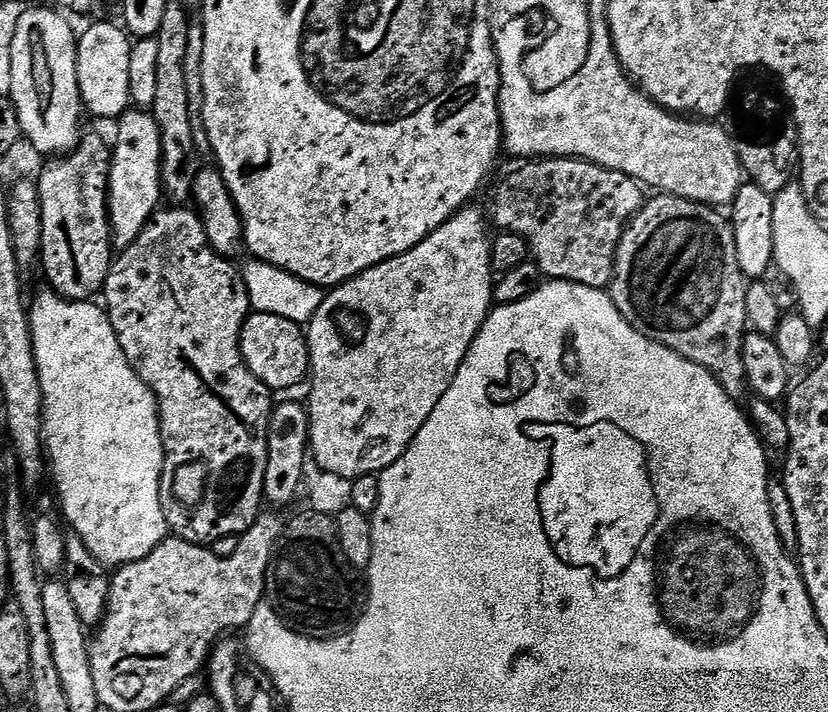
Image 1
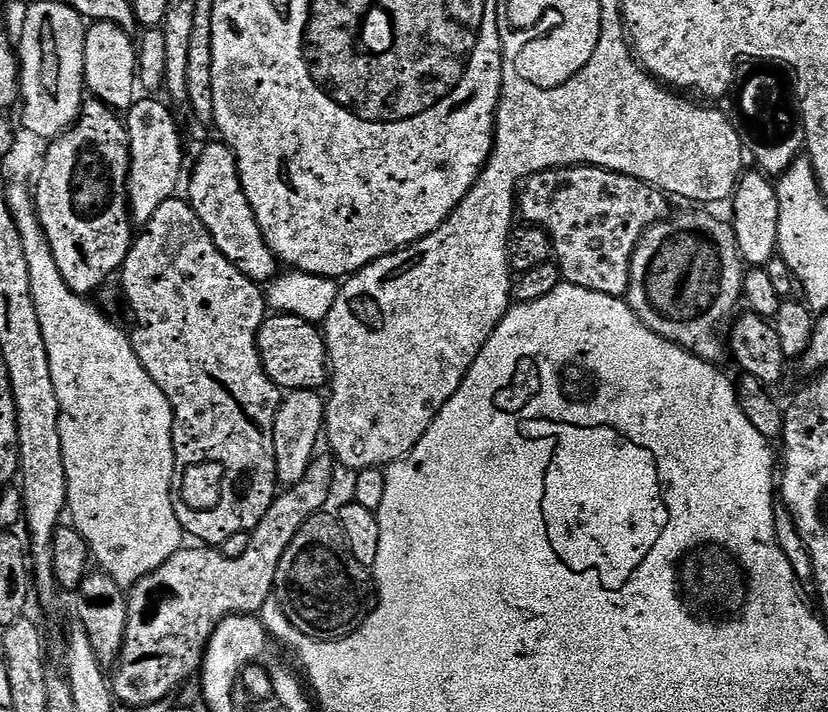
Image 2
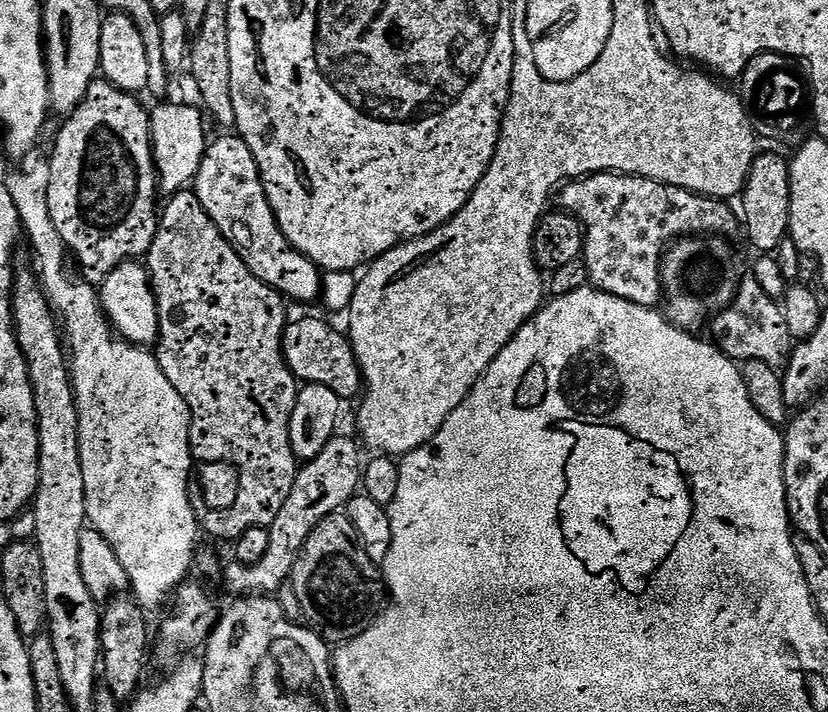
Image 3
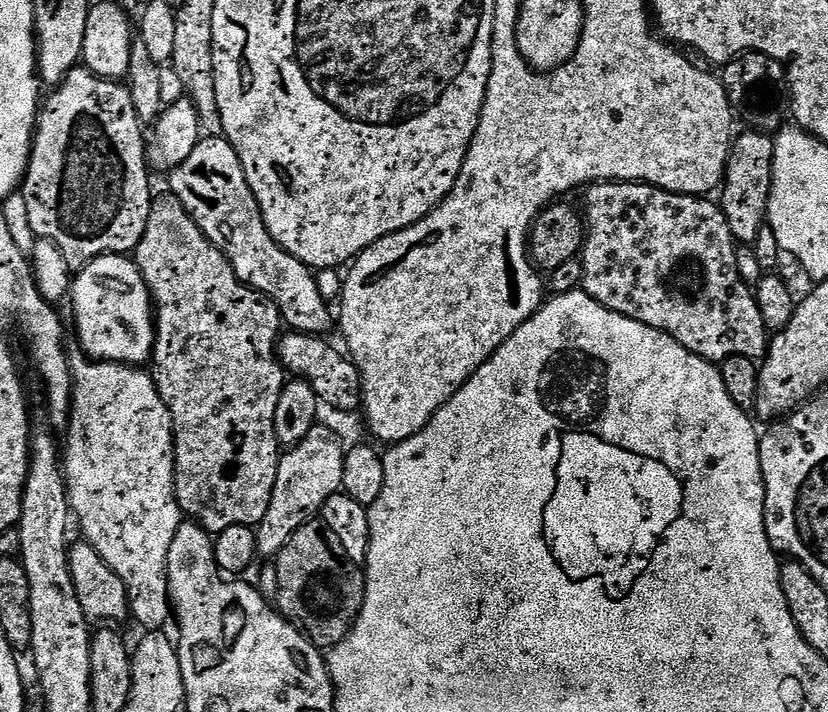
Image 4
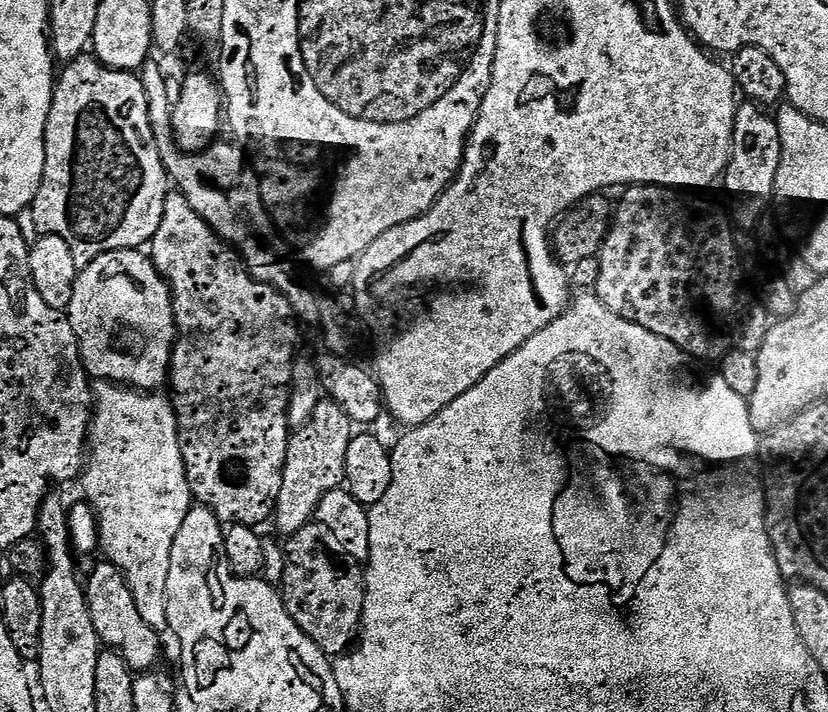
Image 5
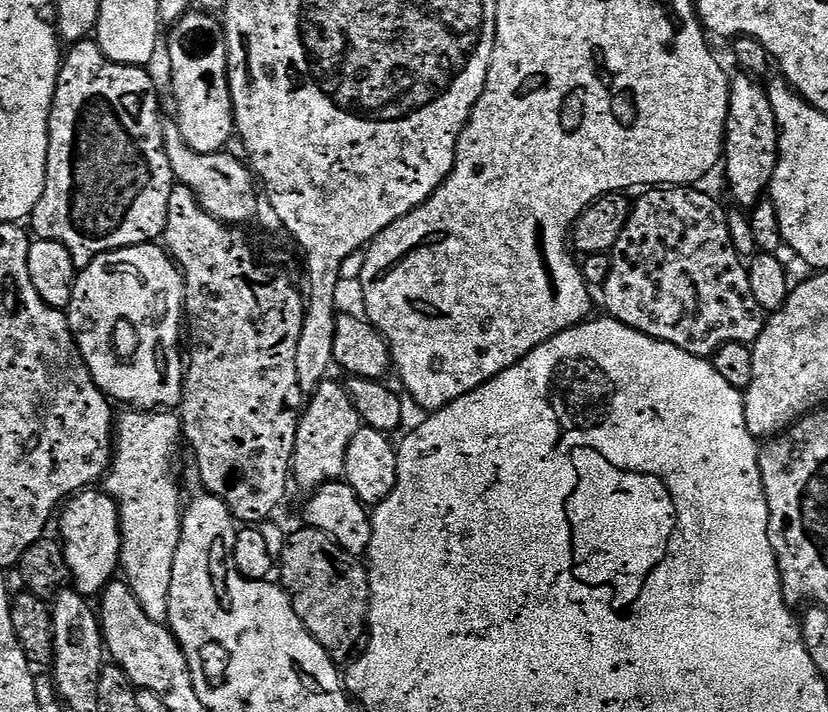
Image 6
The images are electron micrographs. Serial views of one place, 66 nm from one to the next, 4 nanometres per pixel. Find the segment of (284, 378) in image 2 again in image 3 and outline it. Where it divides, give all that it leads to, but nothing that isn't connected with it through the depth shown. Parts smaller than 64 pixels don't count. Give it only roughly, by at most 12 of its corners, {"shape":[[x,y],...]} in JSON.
{"shape":[[316,318],[287,323],[282,355],[297,381],[341,401],[359,395],[351,341]]}

